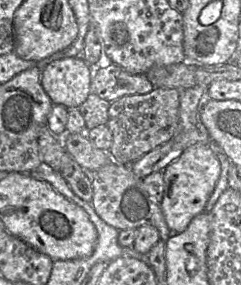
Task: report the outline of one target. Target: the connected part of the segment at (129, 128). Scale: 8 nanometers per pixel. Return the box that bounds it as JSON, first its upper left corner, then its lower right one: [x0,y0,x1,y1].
[107,88,180,165]

